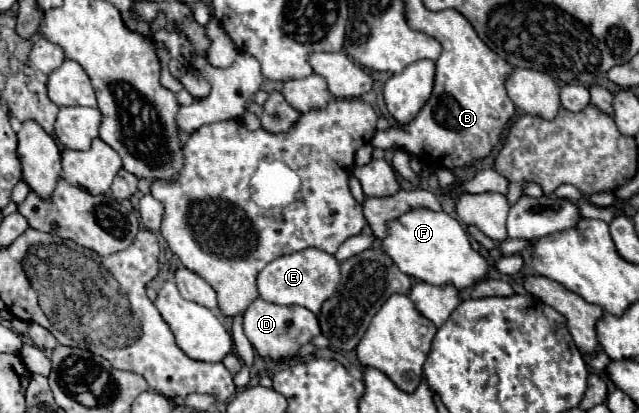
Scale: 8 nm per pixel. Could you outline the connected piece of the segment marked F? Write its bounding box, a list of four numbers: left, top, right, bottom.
[381,208,489,290]

